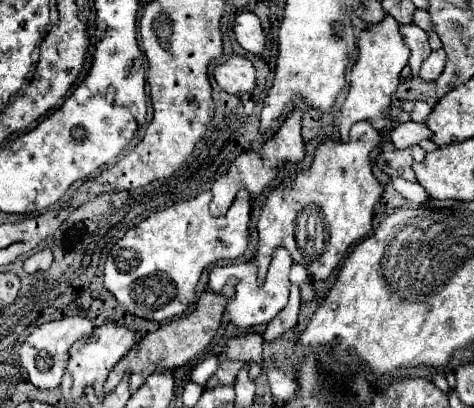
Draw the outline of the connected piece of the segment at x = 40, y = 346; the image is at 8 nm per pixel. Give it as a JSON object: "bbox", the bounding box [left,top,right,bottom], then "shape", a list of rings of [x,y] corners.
{"bbox":[20,316,94,390],"shape":[[[72,316],[72,318],[62,318],[58,322],[48,322],[48,324],[42,324],[38,326],[22,344],[20,348],[20,360],[22,360],[22,366],[26,368],[28,372],[28,378],[30,382],[36,386],[36,388],[42,388],[42,390],[50,390],[50,388],[58,388],[60,382],[62,382],[62,376],[64,376],[64,370],[66,370],[66,364],[68,364],[68,350],[70,346],[84,334],[92,332],[94,324],[88,320],[88,318],[82,318],[82,316]]]}

